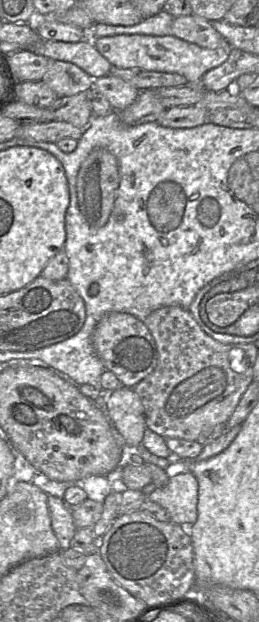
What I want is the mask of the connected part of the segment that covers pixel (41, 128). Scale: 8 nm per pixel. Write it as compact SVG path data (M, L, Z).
M65 121L20 124L17 138L57 143L64 138L79 140L84 128L79 128Z

